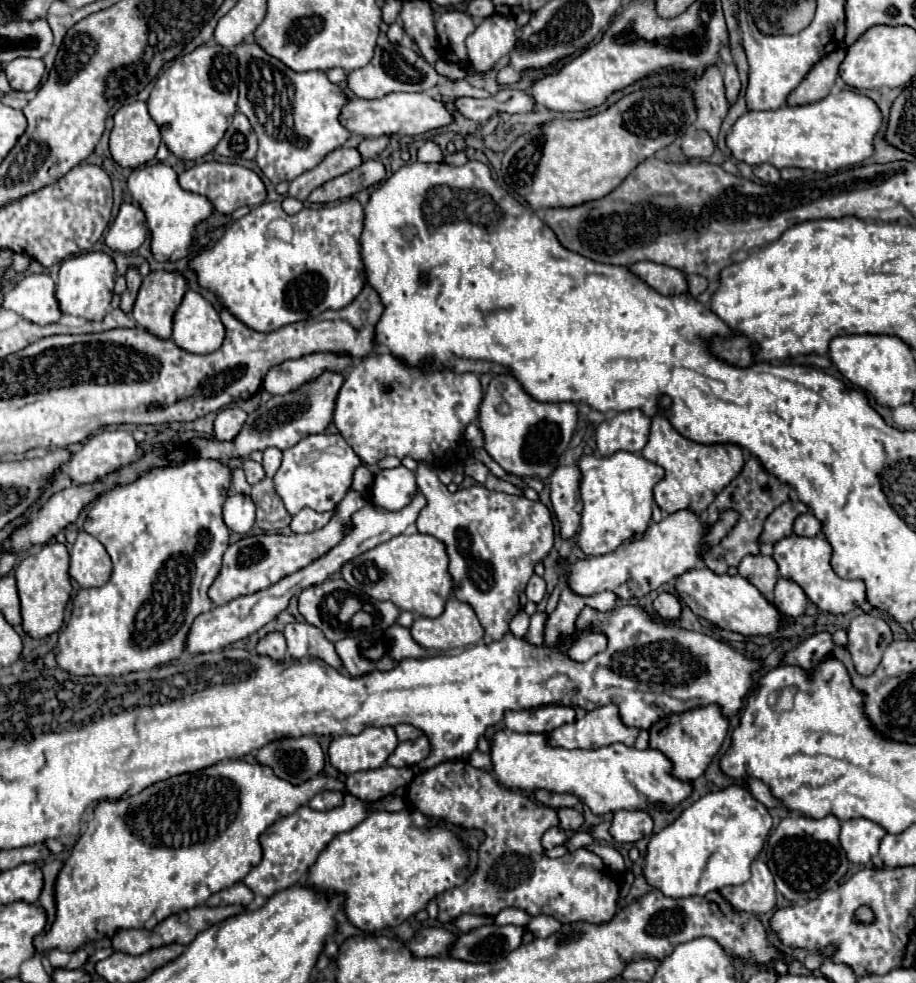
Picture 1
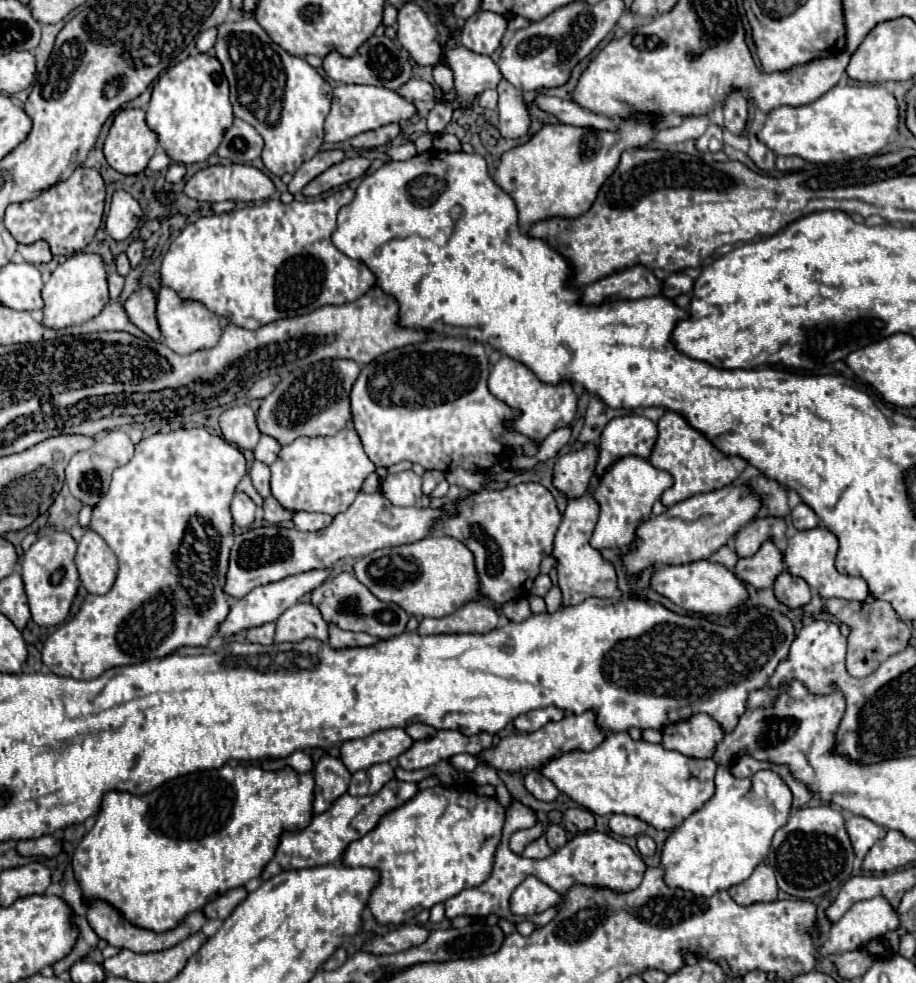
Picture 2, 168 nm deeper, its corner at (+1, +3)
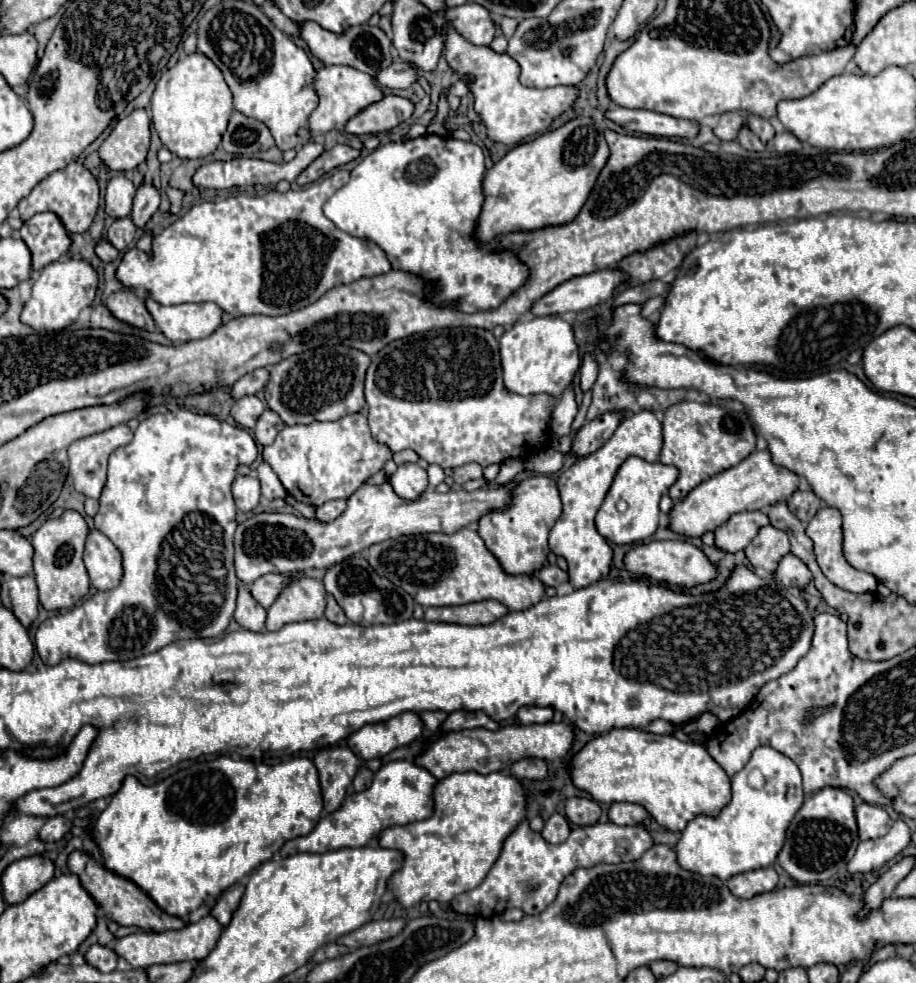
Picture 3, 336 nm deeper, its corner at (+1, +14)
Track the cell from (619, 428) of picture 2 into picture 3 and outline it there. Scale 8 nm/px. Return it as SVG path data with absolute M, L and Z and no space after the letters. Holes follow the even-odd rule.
M643 410L639 414L629 414L615 434L591 456L579 458L571 468L561 472L557 478L557 488L563 502L563 514L555 522L551 534L549 534L549 548L557 556L565 556L569 564L569 584L573 588L585 588L609 574L611 568L611 546L607 540L597 532L595 528L595 514L605 500L605 494L613 482L615 472L629 456L639 456L647 462L657 462L663 446L663 434L661 434L661 422L657 416L649 410Z

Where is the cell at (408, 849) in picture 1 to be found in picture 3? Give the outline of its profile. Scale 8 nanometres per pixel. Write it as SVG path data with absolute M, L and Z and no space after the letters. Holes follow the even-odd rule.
M463 772L451 774L437 782L435 786L435 814L421 822L411 822L405 826L393 826L379 836L379 844L383 848L395 848L405 854L405 862L399 872L395 872L389 880L389 888L395 892L399 904L403 908L411 908L415 904L437 900L439 904L449 904L457 894L477 888L491 866L495 864L505 838L517 828L519 822L527 818L527 790L521 780L511 774L493 772L493 774L479 774L479 772Z

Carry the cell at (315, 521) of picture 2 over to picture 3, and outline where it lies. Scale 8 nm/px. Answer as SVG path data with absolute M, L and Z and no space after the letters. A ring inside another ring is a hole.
M331 500L317 508L317 518L321 522L331 522L337 516L341 516L341 512L345 512L345 508L347 508L347 500Z

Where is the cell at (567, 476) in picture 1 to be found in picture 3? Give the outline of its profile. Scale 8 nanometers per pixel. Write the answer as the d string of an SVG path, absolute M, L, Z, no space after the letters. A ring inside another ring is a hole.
M605 412L605 416L597 416L597 420L585 422L581 430L573 438L573 452L577 456L587 456L601 448L609 436L617 430L617 424L621 422L623 416L613 416L613 412Z

